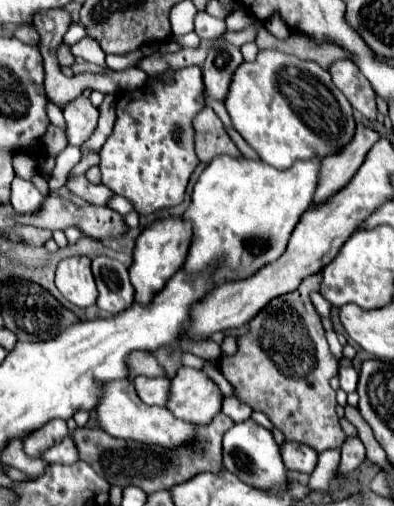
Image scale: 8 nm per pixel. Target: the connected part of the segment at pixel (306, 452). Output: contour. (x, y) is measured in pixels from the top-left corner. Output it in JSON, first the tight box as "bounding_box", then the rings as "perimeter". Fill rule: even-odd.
{"bounding_box":[281,442,317,474],"perimeter":[[[283,442],[281,456],[283,456],[283,464],[287,466],[287,470],[311,474],[317,464],[317,454],[313,452],[313,448],[305,444],[297,444],[297,442]]]}

